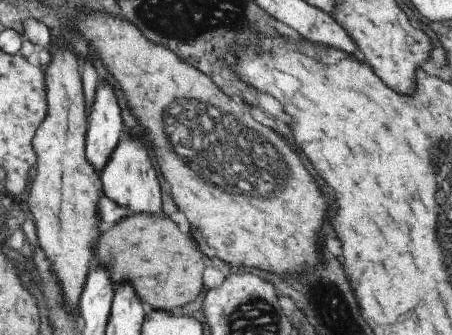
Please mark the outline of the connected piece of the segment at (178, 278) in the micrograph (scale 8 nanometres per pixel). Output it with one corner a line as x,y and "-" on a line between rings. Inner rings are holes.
138,213
100,236
94,263
104,265
111,272
113,284
128,281
143,303
147,302
153,309
175,312
194,302
202,292
202,272
208,260
194,238
182,232
168,215

